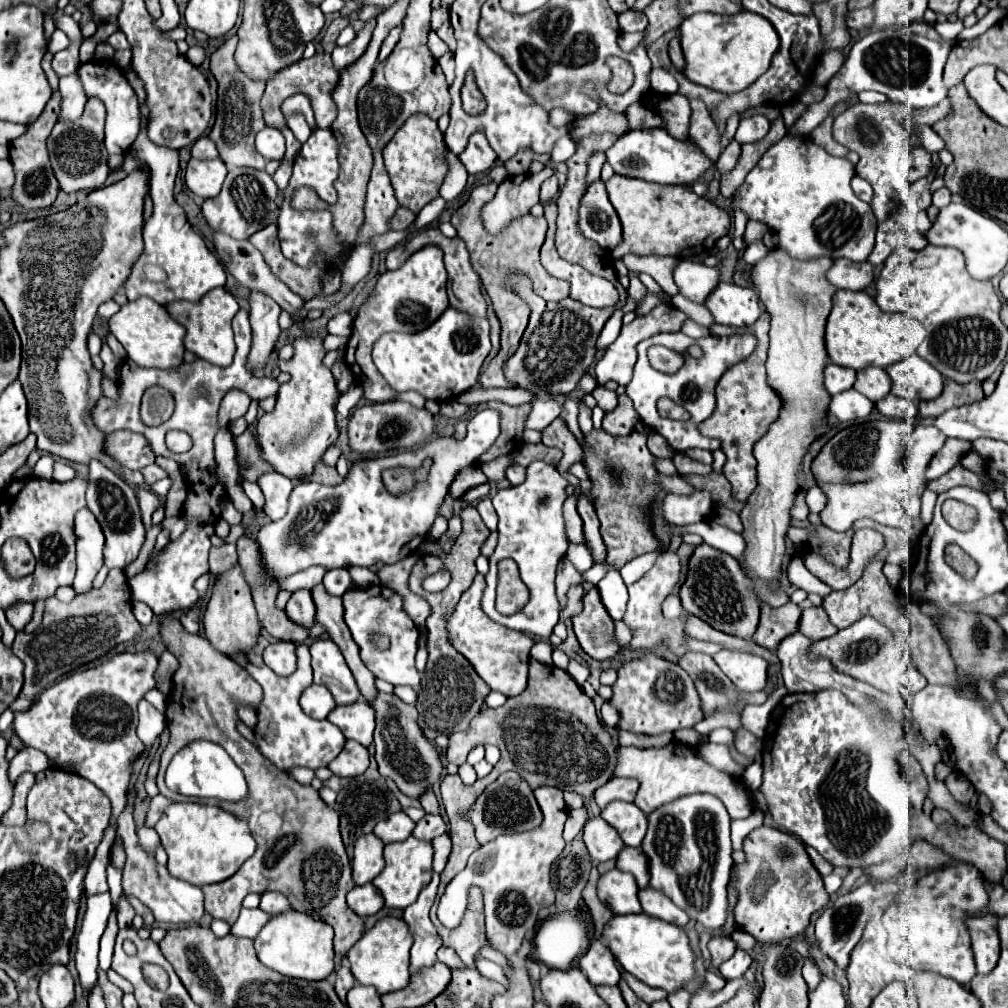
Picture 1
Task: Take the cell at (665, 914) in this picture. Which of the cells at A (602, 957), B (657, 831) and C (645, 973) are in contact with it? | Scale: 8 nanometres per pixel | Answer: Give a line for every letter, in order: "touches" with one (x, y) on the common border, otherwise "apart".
A: apart
B: touches (670, 899)
C: touches (662, 919)

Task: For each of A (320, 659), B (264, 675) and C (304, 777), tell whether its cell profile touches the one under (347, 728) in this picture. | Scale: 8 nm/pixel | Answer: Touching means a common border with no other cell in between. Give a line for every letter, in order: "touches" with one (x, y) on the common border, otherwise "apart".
A: touches (349, 704)
B: touches (337, 727)
C: apart

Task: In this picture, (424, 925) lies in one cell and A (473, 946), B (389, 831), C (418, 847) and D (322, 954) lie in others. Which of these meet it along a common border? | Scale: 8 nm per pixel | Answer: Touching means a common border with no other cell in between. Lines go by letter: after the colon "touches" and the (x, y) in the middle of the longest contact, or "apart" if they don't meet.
A: touches (435, 927)
B: apart
C: touches (420, 891)
D: apart

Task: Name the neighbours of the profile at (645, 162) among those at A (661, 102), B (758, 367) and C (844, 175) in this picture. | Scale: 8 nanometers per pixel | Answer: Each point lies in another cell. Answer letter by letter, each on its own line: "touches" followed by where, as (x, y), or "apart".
A: touches (672, 135)
B: apart
C: apart

